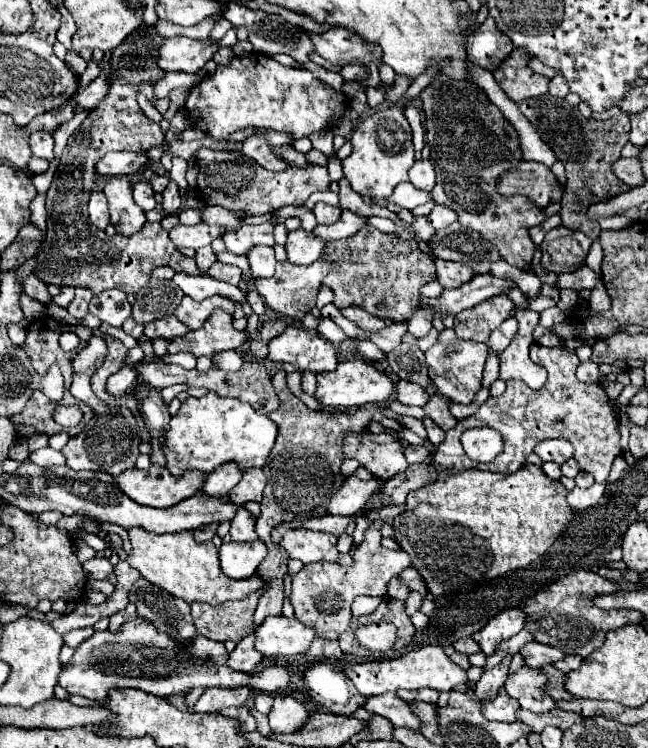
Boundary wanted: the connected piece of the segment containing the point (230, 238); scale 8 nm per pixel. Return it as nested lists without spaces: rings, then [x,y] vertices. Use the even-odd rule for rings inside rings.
[[[245,225],[235,233],[225,233],[223,241],[227,245],[227,251],[235,255],[247,255],[251,247],[255,245],[275,245],[273,241],[273,225]]]

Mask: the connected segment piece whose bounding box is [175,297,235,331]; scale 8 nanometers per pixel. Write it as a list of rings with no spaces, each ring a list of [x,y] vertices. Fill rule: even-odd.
[[[185,297],[185,299],[181,301],[181,305],[175,309],[175,317],[177,317],[183,325],[187,325],[191,331],[195,331],[195,329],[199,329],[199,327],[207,321],[207,317],[209,317],[215,309],[223,309],[223,311],[227,311],[229,315],[233,315],[235,303],[231,303],[229,299],[223,299],[223,297],[211,297],[211,299],[205,299],[205,301],[201,301],[201,303],[193,301],[191,297]]]

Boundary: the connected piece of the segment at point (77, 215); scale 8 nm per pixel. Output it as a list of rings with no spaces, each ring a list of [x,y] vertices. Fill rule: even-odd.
[[[139,27],[127,39],[113,49],[109,63],[113,65],[113,71],[109,73],[109,93],[99,103],[97,109],[93,109],[87,119],[81,123],[81,127],[69,137],[65,151],[61,155],[61,165],[53,175],[53,183],[47,191],[47,243],[43,251],[37,255],[37,269],[35,275],[43,283],[57,283],[57,285],[71,285],[71,287],[87,287],[93,293],[101,293],[105,289],[121,289],[125,293],[137,293],[143,285],[147,285],[151,271],[159,265],[171,265],[175,271],[185,271],[191,275],[199,275],[197,263],[193,257],[187,257],[177,251],[177,247],[169,249],[169,235],[159,223],[145,223],[143,229],[131,237],[125,237],[121,233],[109,237],[105,231],[99,231],[95,225],[89,223],[87,213],[87,201],[91,195],[91,189],[95,187],[95,163],[109,151],[133,151],[133,153],[145,153],[151,147],[161,147],[165,135],[159,123],[151,121],[141,107],[137,105],[139,85],[149,83],[155,85],[165,77],[163,69],[157,65],[159,61],[159,47],[165,41],[163,35],[159,35],[153,27]]]

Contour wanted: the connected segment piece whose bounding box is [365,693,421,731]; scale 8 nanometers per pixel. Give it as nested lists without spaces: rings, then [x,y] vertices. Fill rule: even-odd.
[[[383,693],[379,697],[367,699],[367,707],[365,709],[375,713],[375,715],[387,717],[395,727],[405,727],[405,729],[411,729],[411,731],[421,731],[419,717],[395,693]]]

